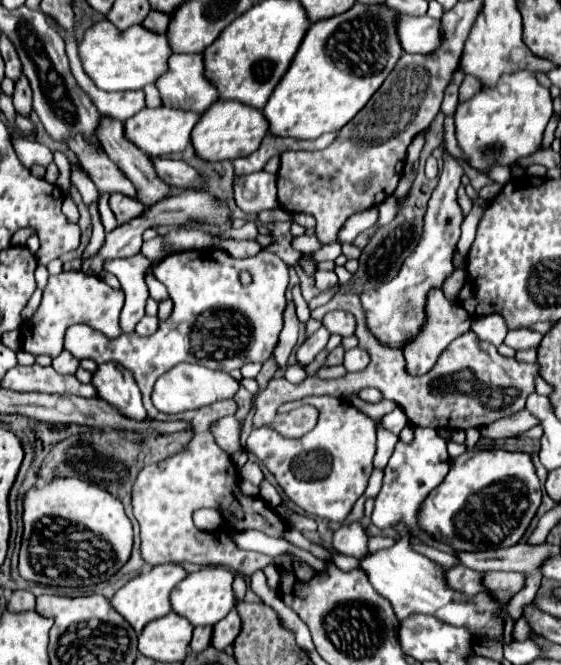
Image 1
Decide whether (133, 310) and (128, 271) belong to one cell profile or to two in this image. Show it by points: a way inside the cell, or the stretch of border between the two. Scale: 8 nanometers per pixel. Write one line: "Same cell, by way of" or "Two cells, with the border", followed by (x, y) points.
Same cell, by way of (139, 297)

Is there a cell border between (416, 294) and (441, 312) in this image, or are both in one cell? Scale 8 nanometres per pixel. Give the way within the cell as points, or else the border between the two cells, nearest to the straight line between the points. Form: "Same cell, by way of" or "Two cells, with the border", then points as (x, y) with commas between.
Two cells, with the border (403, 351), (408, 342), (411, 342), (420, 335), (424, 324), (429, 318), (427, 315), (429, 295), (433, 291), (442, 291)

